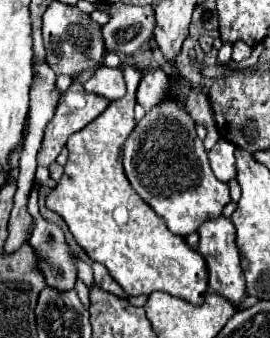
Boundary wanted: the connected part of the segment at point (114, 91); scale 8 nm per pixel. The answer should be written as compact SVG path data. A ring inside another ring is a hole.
M100 65L94 75L84 83L84 89L88 93L96 93L102 95L110 101L120 99L122 95L126 95L126 83L122 79L122 71L120 69L110 69Z

